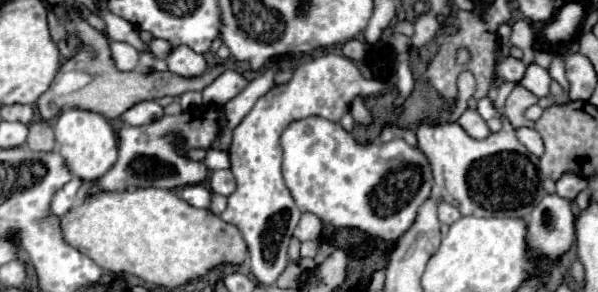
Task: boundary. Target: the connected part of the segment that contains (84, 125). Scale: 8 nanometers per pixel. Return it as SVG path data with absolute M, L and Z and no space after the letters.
M79 108L63 110L55 122L55 142L61 152L65 164L69 164L69 172L81 178L83 182L93 182L101 178L117 160L117 140L109 122L95 112L85 112Z

